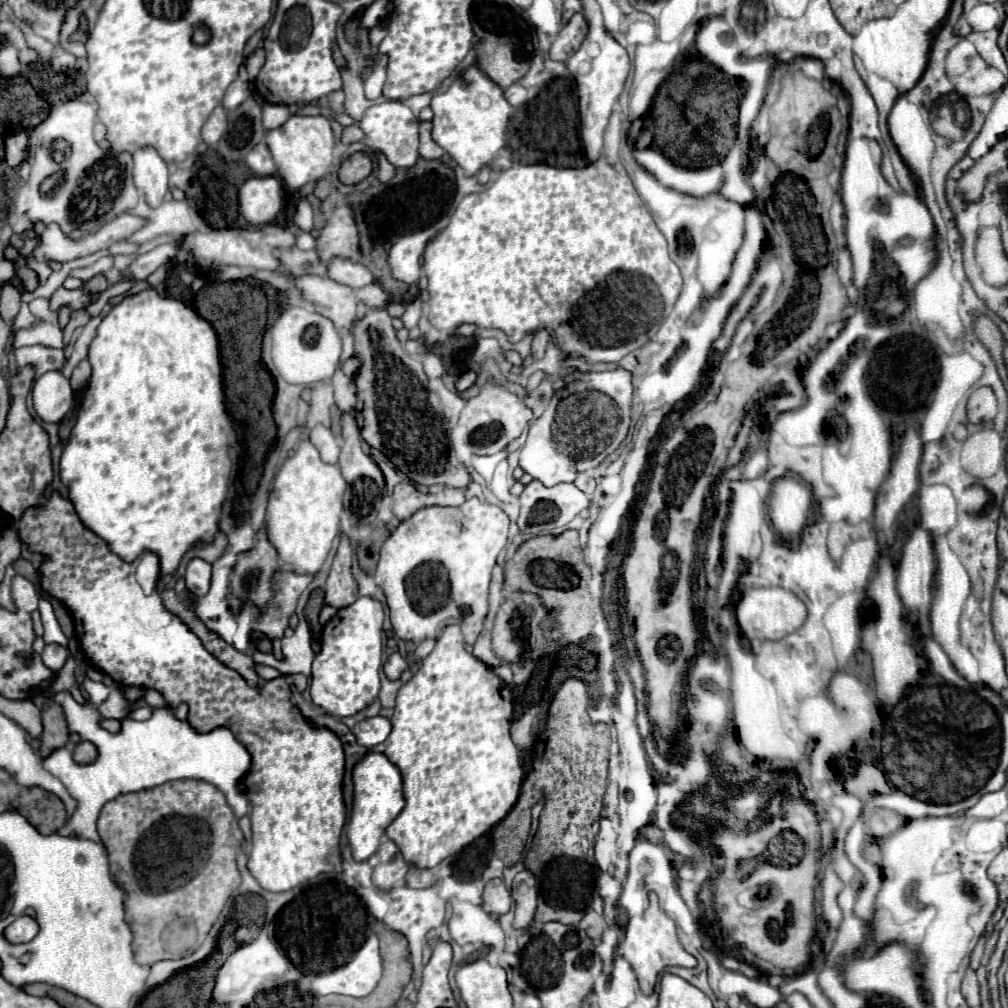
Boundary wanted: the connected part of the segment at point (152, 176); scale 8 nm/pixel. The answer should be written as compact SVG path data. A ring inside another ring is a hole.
M147 145L147 147L139 147L133 153L133 181L139 189L143 189L145 199L151 207L157 207L165 193L167 193L167 179L169 179L169 171L167 171L167 163L159 157L159 153Z

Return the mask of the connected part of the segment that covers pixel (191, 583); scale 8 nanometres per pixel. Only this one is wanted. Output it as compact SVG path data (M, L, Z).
M191 559L185 569L185 585L189 593L201 597L203 593L207 593L209 583L211 583L211 565L203 559Z

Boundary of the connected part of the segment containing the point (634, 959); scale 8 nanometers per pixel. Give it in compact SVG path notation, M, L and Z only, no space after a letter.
M649 893L649 907L641 915L629 919L629 925L625 929L625 937L619 943L617 953L629 961L629 965L637 973L641 991L645 995L651 995L653 993L655 983L657 983L657 977L659 977L659 973L665 967L671 967L671 965L697 967L697 959L683 949L683 945L681 945L681 941L677 937L677 925L675 921L659 909L657 895L655 893Z

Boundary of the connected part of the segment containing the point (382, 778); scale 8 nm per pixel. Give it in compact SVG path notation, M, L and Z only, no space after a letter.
M369 751L353 769L353 783L355 783L355 797L351 819L347 825L349 847L355 861L367 861L379 847L381 835L391 825L391 821L403 811L403 787L401 787L401 773L399 769L383 755Z

